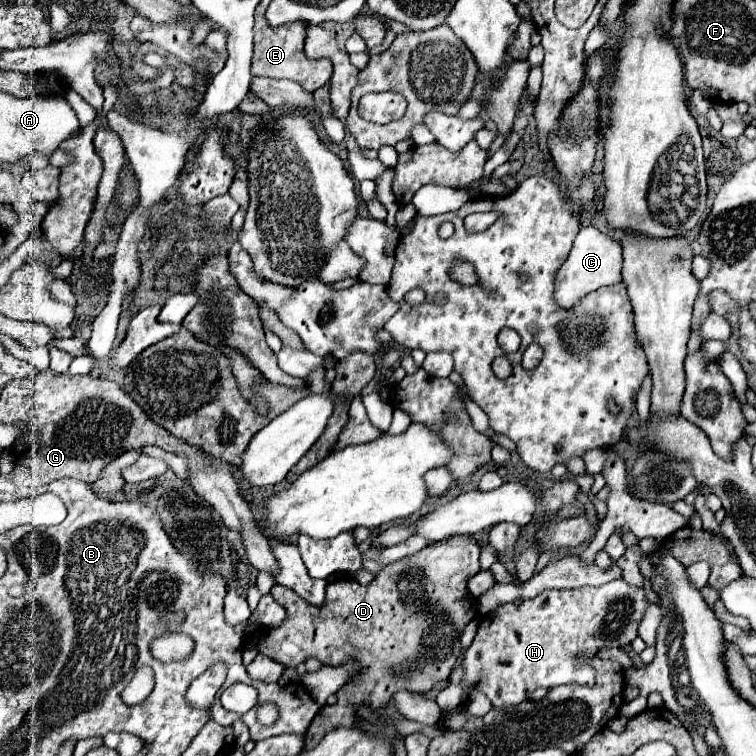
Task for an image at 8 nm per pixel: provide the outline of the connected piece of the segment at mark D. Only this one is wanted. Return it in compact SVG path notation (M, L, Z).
M474 536L446 538L422 548L412 556L406 556L398 562L384 566L366 586L358 584L356 580L344 580L344 578L330 582L326 588L326 602L322 606L312 606L304 602L298 594L290 592L286 586L280 584L276 584L270 590L274 594L274 600L286 608L286 622L266 632L266 636L258 644L260 654L292 668L296 668L298 664L306 662L312 656L328 666L340 666L348 660L356 660L360 664L358 676L352 678L346 684L346 688L338 692L338 702L322 707L312 720L304 736L304 750L312 750L314 746L318 746L318 742L330 730L336 730L340 726L354 728L358 724L356 716L358 706L378 710L386 706L392 694L402 688L412 692L426 692L438 680L446 680L450 676L456 660L460 658L460 634L464 626L478 614L476 606L478 600L470 596L466 588L468 580L480 572L478 556L480 556L480 544L476 542Z

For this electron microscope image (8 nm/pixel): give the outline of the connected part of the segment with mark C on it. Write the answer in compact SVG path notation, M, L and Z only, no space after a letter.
M594 226L580 228L564 266L560 266L558 272L556 272L556 280L554 280L554 284L556 284L556 290L554 290L556 304L564 310L570 310L586 294L590 294L590 292L594 292L602 286L618 284L622 280L620 272L622 272L622 248L620 248L620 244L614 242L612 238L608 238L606 234L602 234Z

